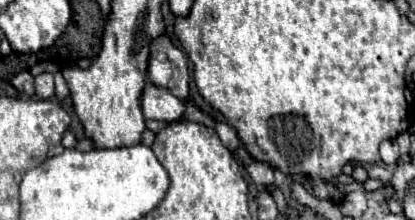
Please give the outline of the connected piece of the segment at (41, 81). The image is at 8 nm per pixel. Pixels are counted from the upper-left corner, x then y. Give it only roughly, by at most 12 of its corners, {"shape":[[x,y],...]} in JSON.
{"shape":[[53,74],[35,76],[35,94],[55,98]]}

